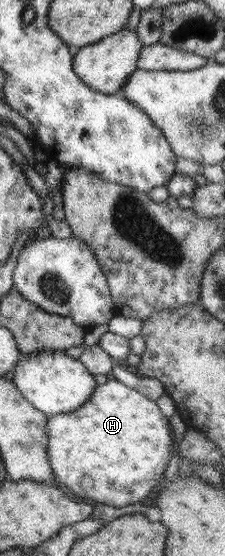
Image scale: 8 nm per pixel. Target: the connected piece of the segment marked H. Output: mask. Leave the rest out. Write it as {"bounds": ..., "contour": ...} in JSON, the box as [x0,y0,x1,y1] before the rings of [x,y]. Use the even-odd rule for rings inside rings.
{"bounds":[46,377,173,508],"contour":[[[109,377],[105,384],[97,385],[95,390],[93,390],[93,394],[89,397],[89,400],[84,402],[84,405],[77,407],[77,410],[58,415],[48,415],[46,419],[46,449],[48,450],[49,464],[54,472],[54,478],[57,482],[61,482],[65,488],[69,488],[71,492],[79,497],[84,497],[86,499],[91,498],[97,502],[101,502],[101,504],[107,504],[109,506],[119,508],[127,506],[128,504],[135,504],[137,500],[141,502],[143,498],[147,498],[153,490],[160,488],[160,486],[165,482],[164,472],[167,468],[167,463],[171,458],[171,448],[173,448],[173,437],[171,435],[169,418],[159,411],[159,407],[155,401],[147,399],[145,395],[129,386],[126,386],[120,381],[117,381],[117,379]]]}

